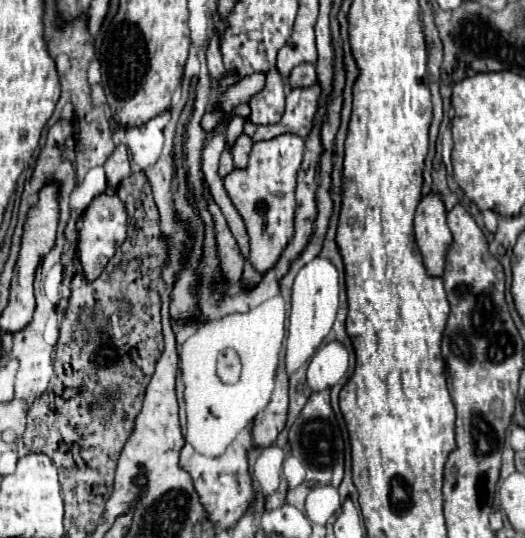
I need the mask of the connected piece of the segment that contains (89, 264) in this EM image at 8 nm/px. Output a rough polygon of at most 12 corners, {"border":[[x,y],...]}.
{"border":[[102,193],[86,209],[78,259],[98,279],[126,239],[124,203]]}

